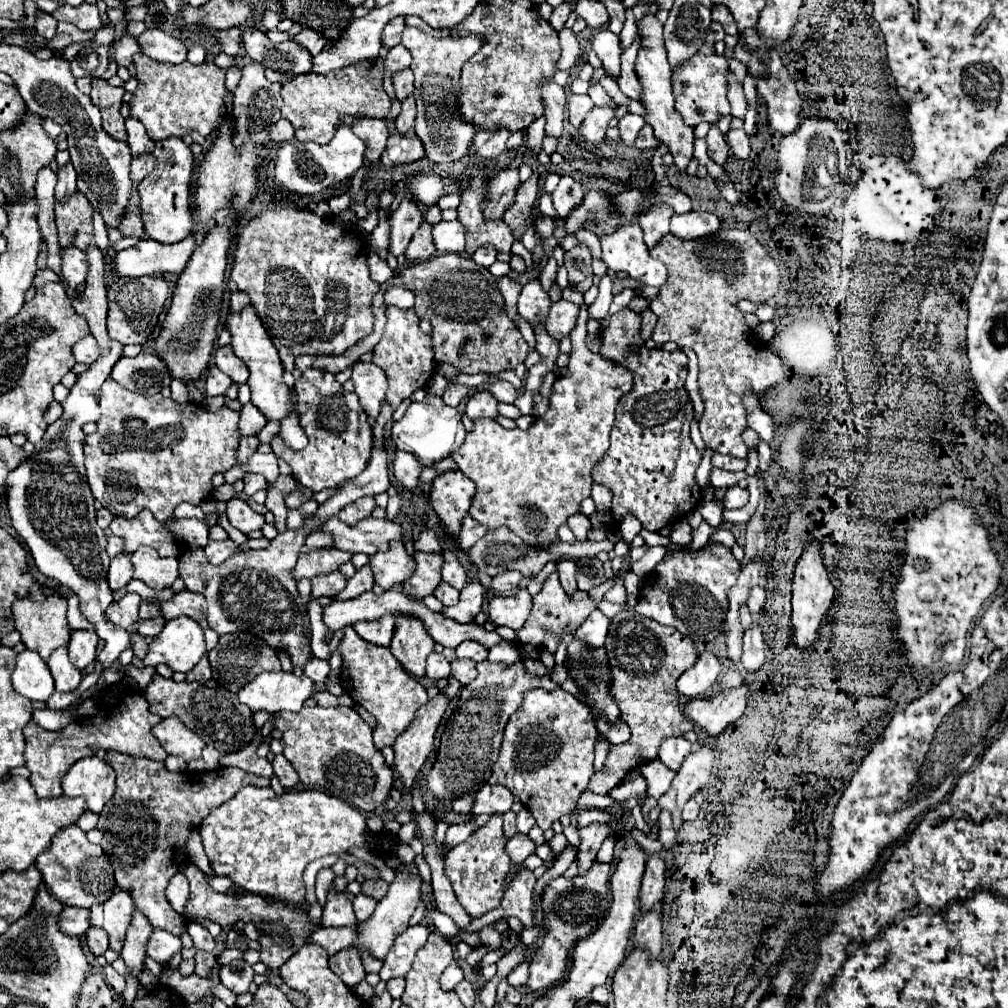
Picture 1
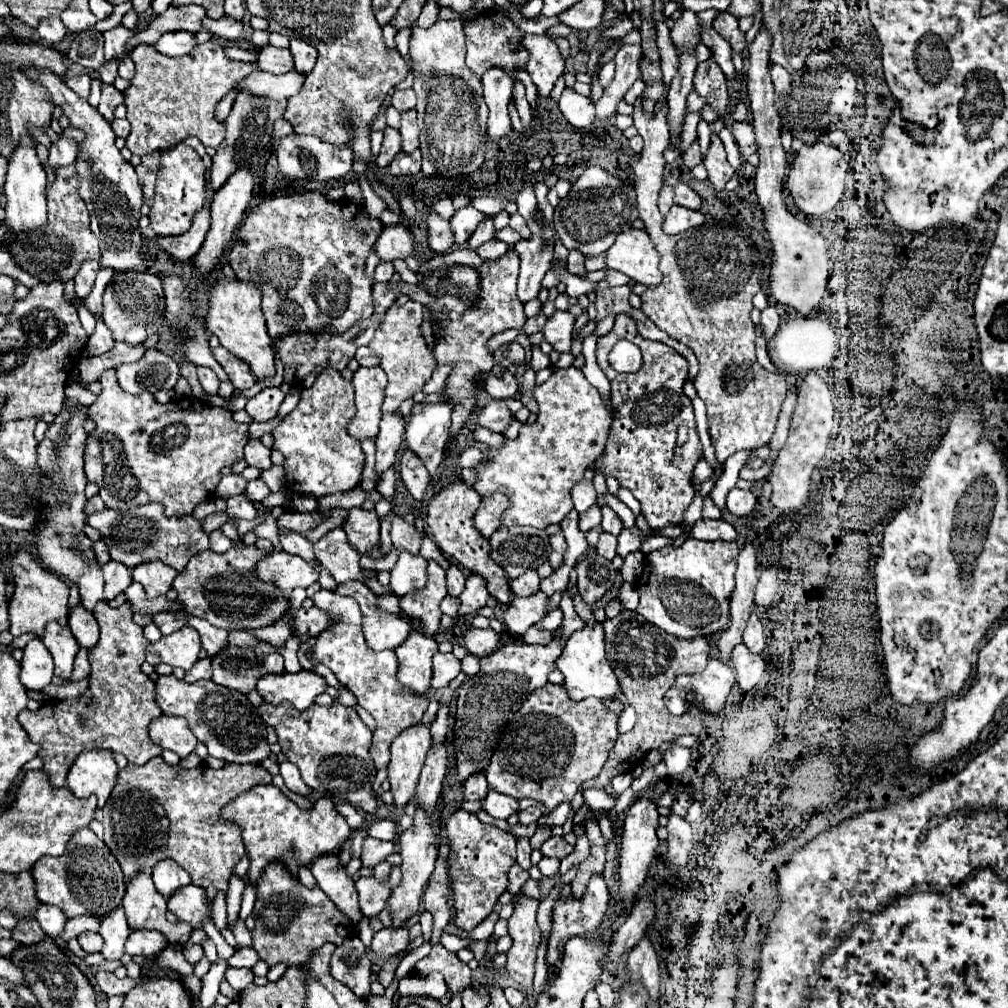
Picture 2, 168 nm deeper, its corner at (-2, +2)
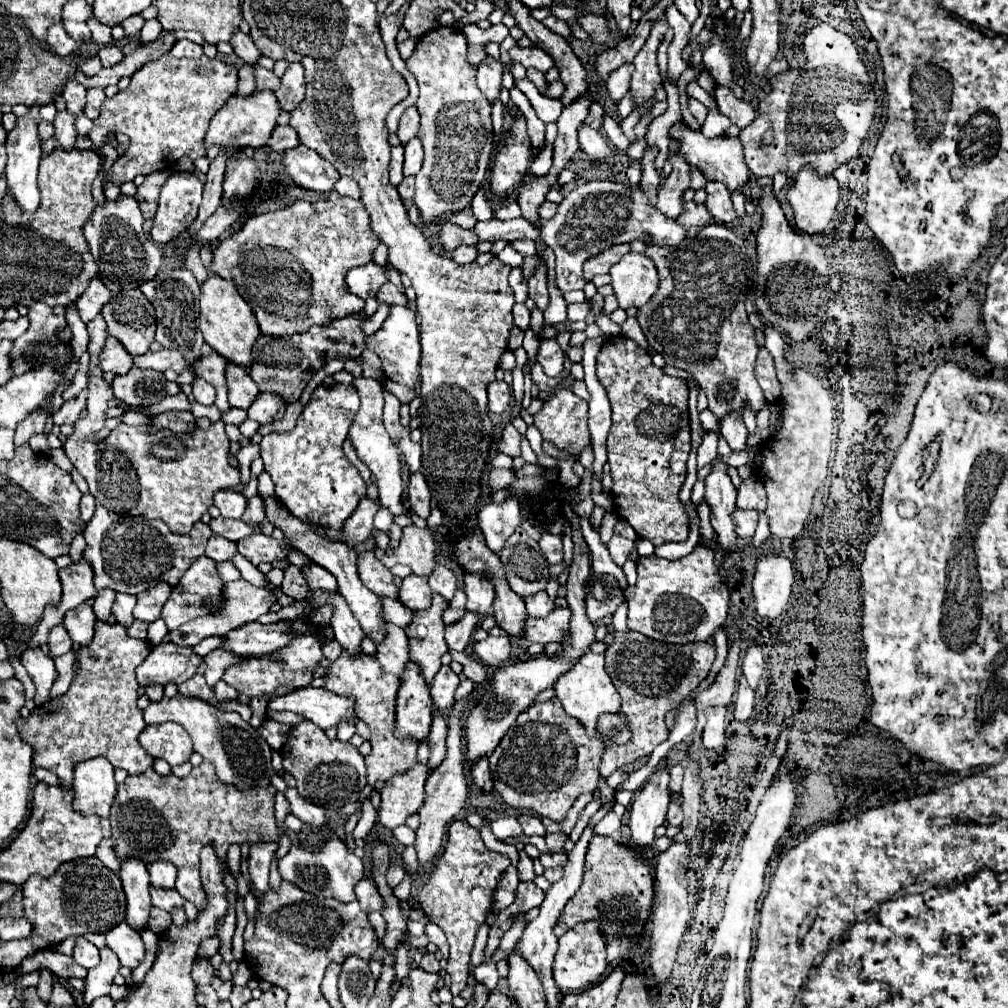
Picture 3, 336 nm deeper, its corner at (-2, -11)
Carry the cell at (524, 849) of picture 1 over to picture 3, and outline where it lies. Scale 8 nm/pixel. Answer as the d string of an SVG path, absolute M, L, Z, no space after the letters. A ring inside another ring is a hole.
M556 832L556 834L548 834L546 836L546 844L548 844L548 848L552 850L552 852L558 852L558 850L562 850L564 848L564 842L566 842L566 834L564 832Z

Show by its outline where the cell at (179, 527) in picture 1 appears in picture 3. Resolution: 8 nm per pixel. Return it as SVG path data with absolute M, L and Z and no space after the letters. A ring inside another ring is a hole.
M218 516L218 518L212 518L210 524L212 532L228 538L228 540L240 540L242 536L250 536L254 532L260 532L260 526L256 528L250 528L248 524L244 524L242 520L232 520L232 518L224 518L224 516Z

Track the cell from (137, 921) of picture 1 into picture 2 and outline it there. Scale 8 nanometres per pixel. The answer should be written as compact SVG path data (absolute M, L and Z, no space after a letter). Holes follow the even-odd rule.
M136 875L126 883L126 895L122 901L130 929L156 929L166 935L170 944L185 945L192 927L187 923L172 925L166 921L166 899L158 895L150 875Z

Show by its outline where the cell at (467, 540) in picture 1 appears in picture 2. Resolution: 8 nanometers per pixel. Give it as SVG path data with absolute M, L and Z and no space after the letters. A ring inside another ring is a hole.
M492 495L490 499L486 499L476 517L474 517L474 527L478 529L478 533L482 537L490 537L502 523L500 523L500 517L502 517L502 511L506 509L506 497L502 495Z

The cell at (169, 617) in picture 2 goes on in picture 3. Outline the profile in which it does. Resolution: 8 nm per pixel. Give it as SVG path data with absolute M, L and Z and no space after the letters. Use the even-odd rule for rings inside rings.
M246 580L226 582L222 588L222 596L224 596L224 600L222 600L218 612L214 612L212 616L200 616L200 618L190 620L188 624L182 624L178 630L168 634L170 640L178 646L194 646L208 636L224 636L226 632L230 632L242 624L254 622L262 614L268 614L270 606L276 602L276 596L270 592L270 588L256 588L256 586L248 584Z

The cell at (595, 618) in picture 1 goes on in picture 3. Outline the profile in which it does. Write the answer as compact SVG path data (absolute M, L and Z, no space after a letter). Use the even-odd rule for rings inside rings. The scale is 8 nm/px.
M586 652L564 676L558 678L554 692L556 692L556 698L562 702L564 710L584 724L590 738L604 738L610 744L626 744L631 739L632 732L629 728L618 728L606 734L606 736L602 736L600 730L598 730L598 718L602 714L614 714L614 712L620 710L620 696L618 696L616 688L612 686L610 676L604 670L604 656L602 654Z

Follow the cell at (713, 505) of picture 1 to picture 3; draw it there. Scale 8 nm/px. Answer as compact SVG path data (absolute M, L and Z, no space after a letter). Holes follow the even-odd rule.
M730 412L730 414L726 414L722 418L722 422L720 422L720 434L726 438L726 442L732 446L732 450L740 452L740 450L748 448L746 446L748 428L744 426L744 422L734 412Z

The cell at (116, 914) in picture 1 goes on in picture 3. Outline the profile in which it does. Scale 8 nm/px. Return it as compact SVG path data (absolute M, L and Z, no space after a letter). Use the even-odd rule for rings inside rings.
M102 948L100 950L100 964L92 970L88 970L88 976L86 976L86 988L82 992L84 996L84 1004L90 1006L96 998L100 996L106 996L110 994L110 986L112 986L112 980L114 976L118 974L118 958L114 956L114 952L110 952L108 948Z

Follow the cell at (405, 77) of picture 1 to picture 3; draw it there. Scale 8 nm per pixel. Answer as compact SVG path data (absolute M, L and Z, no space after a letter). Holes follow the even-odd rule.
M412 106L402 114L400 126L398 126L398 132L396 132L402 144L408 144L418 134L418 124L420 124L420 116L418 116L418 110Z

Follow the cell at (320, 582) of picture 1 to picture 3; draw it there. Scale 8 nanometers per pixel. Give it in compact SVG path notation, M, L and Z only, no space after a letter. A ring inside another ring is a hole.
M386 624L386 628L388 628L388 634L386 634L386 640L378 646L376 660L380 662L384 672L390 672L394 676L402 676L406 662L410 660L406 632L402 628L394 628L390 624Z

